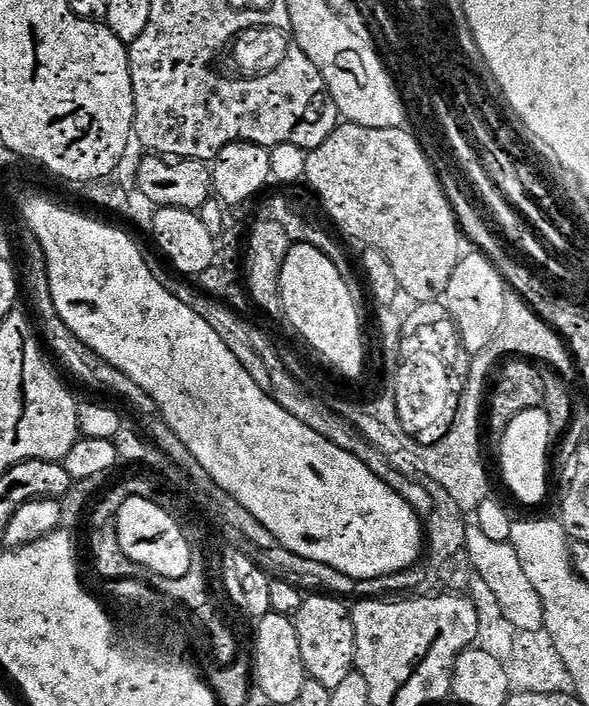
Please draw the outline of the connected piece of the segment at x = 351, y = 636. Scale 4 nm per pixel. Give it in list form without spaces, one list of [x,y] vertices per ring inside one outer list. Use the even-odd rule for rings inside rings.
[[[312,594],[294,615],[294,623],[309,677],[328,689],[337,688],[346,679],[346,674],[353,672],[356,663],[356,638],[349,605],[331,594]]]

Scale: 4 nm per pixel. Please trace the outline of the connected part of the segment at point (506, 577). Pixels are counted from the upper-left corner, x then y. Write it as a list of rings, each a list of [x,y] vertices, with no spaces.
[[[472,522],[468,524],[468,552],[479,579],[484,580],[498,598],[498,604],[505,618],[522,630],[543,629],[542,598],[538,598],[538,590],[534,590],[530,578],[526,578],[526,570],[522,568],[522,562],[518,560],[518,554],[512,549],[511,543],[503,544],[494,542],[494,538],[486,538],[486,534],[482,534],[480,525]]]

